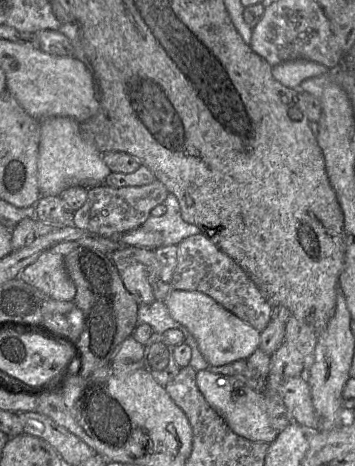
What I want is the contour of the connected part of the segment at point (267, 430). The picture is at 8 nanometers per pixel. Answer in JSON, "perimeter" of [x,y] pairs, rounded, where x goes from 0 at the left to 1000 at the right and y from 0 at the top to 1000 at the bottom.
{"perimeter":[[[583,792],[555,796],[552,822],[583,865],[631,899],[665,931],[718,948],[769,948],[786,931],[761,910],[741,841],[690,824],[690,811],[600,800]]]}

